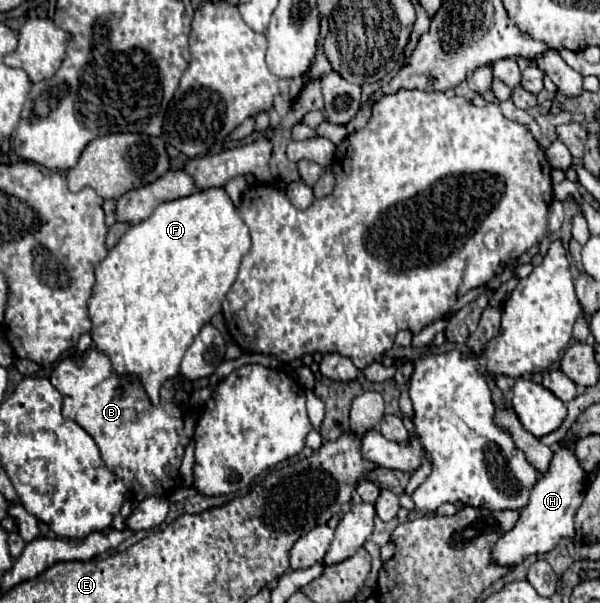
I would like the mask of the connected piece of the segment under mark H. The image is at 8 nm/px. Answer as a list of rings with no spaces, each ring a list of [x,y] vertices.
[[[558,447],[550,469],[540,477],[530,493],[528,505],[520,511],[516,525],[506,531],[492,549],[492,563],[500,567],[516,567],[530,555],[552,551],[562,537],[574,535],[574,515],[584,499],[584,469],[574,457],[572,447]]]

